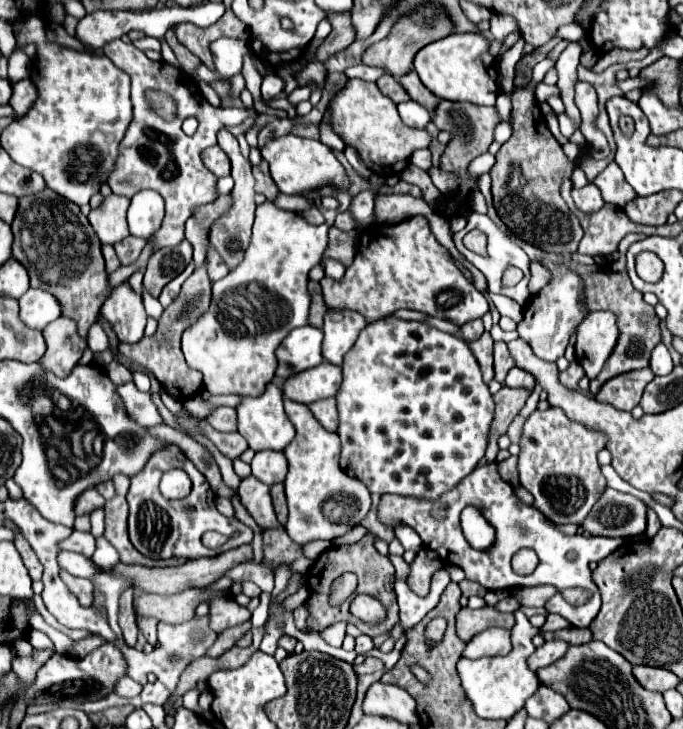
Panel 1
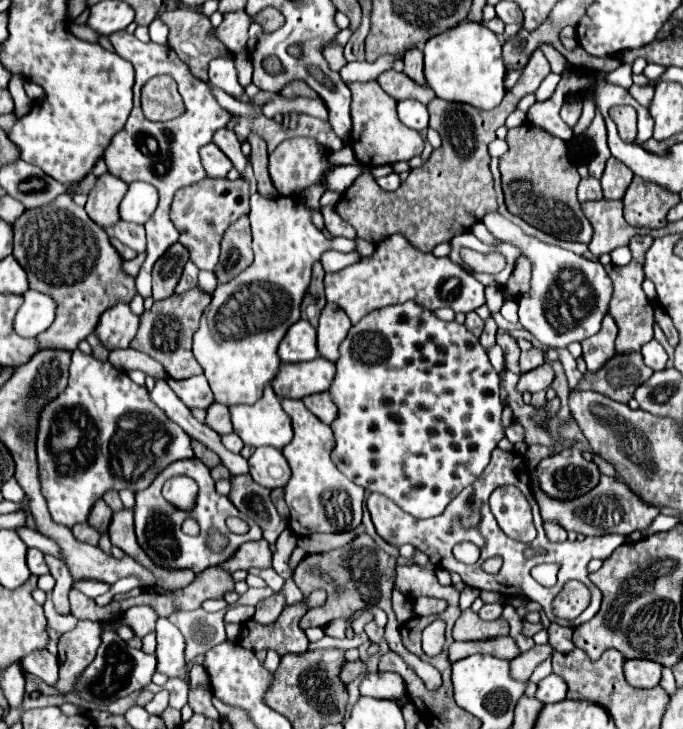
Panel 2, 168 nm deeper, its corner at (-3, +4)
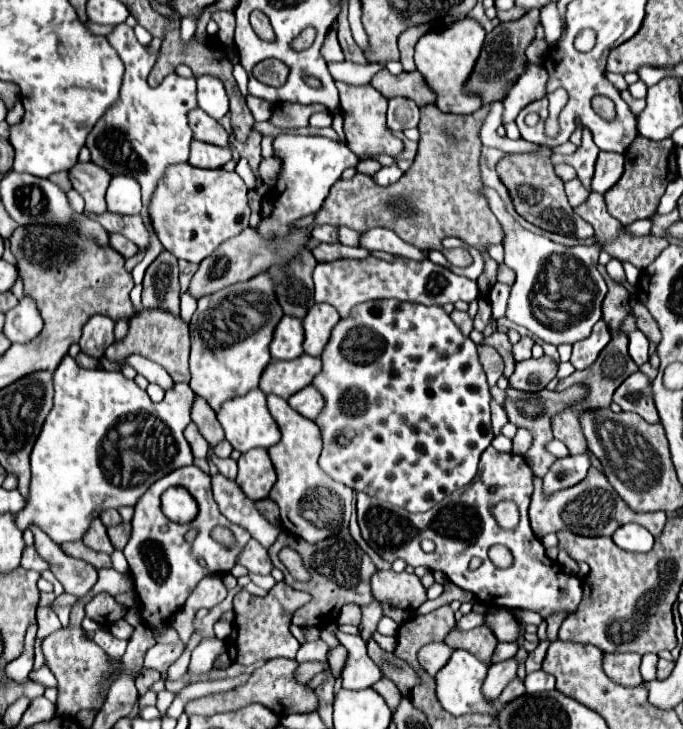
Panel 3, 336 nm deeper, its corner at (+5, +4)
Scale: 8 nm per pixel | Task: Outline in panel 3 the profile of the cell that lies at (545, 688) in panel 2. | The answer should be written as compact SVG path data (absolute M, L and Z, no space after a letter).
M537 670L533 674L527 674L525 678L525 688L529 694L539 694L539 692L551 692L555 690L555 678L543 670Z

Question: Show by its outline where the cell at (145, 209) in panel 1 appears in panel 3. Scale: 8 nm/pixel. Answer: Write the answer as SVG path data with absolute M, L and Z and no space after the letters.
M113 176L107 190L107 210L133 216L141 210L141 186L131 176Z

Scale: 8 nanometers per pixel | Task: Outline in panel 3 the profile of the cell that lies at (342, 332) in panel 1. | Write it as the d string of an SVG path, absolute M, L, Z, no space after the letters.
M315 304L309 310L309 316L305 316L303 320L303 328L305 328L305 354L309 356L321 356L329 338L331 338L331 330L335 328L335 324L339 322L339 314L333 306L329 304Z

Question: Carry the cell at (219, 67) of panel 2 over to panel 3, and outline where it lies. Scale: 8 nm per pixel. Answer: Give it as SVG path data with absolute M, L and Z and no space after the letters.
M209 74L197 78L197 102L199 108L215 120L221 120L229 112L229 98L223 82Z

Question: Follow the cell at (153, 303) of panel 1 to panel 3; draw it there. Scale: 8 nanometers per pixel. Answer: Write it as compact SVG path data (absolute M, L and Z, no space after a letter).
M117 24L113 32L107 34L107 40L125 64L125 78L117 104L95 124L87 138L87 148L91 150L91 160L95 164L99 164L111 174L131 176L143 188L141 218L151 236L145 258L131 272L135 284L142 284L147 266L163 250L157 232L153 230L147 208L153 192L157 190L159 180L165 176L165 170L173 164L183 164L189 160L189 144L193 140L193 130L189 128L187 114L197 108L197 84L195 78L181 78L177 74L169 74L157 88L149 88L147 76L151 72L151 64L157 62L159 54L149 52L147 46L139 44L133 34L133 28L129 28L127 24Z

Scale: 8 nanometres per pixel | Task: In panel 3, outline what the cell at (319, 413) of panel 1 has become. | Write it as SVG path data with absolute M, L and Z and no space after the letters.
M307 386L307 388L299 390L287 402L293 410L297 410L301 416L305 416L309 420L315 420L319 416L321 408L323 408L323 396L313 386Z

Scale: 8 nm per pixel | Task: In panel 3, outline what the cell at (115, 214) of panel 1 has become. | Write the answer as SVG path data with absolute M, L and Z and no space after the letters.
M77 162L75 168L69 172L73 188L83 196L85 200L85 214L103 214L107 212L105 206L105 192L111 182L111 174L105 172L105 168L87 162Z

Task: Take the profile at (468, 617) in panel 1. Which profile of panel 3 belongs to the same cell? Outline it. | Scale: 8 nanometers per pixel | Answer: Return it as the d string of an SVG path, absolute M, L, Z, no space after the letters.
M487 624L471 628L471 630L457 630L453 628L447 638L445 644L449 644L451 648L461 648L467 650L471 654L475 654L479 660L483 660L485 664L489 664L491 654L497 646L497 638L491 632L491 628Z

